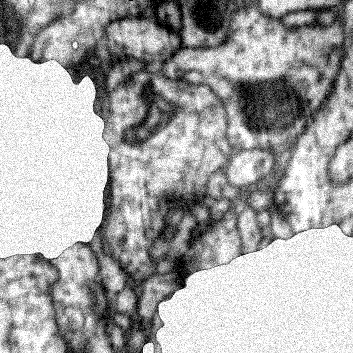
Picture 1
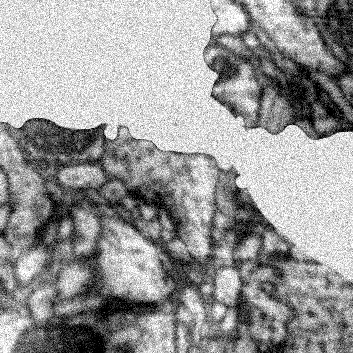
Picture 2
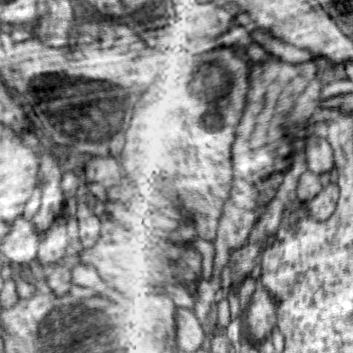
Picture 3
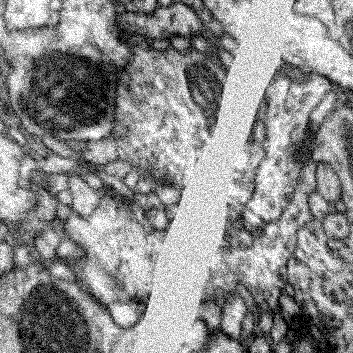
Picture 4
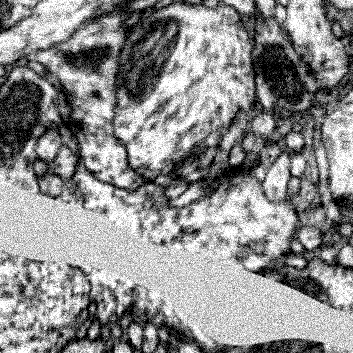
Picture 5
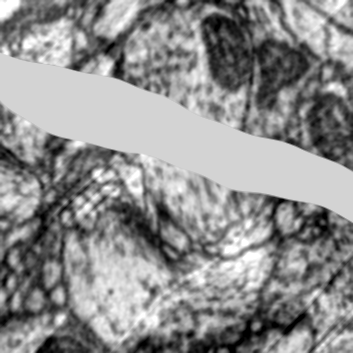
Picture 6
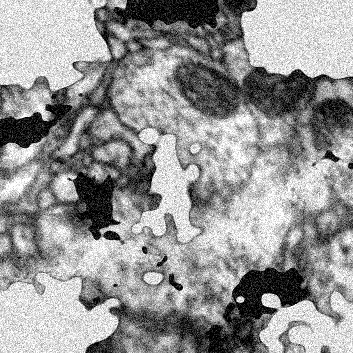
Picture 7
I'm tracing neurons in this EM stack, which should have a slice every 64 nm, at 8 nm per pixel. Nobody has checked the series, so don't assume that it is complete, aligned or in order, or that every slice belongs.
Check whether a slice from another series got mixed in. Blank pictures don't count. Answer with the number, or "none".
none

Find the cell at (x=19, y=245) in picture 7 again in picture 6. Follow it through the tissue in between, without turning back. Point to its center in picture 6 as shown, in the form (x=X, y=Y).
(x=50, y=273)

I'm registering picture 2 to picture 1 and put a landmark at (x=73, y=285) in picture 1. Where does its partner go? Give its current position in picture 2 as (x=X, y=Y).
(x=270, y=297)

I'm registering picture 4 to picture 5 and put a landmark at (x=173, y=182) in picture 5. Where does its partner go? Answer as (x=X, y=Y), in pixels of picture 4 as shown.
(x=174, y=200)

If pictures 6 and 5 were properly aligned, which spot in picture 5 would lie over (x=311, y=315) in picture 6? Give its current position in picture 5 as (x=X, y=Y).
(x=52, y=333)

